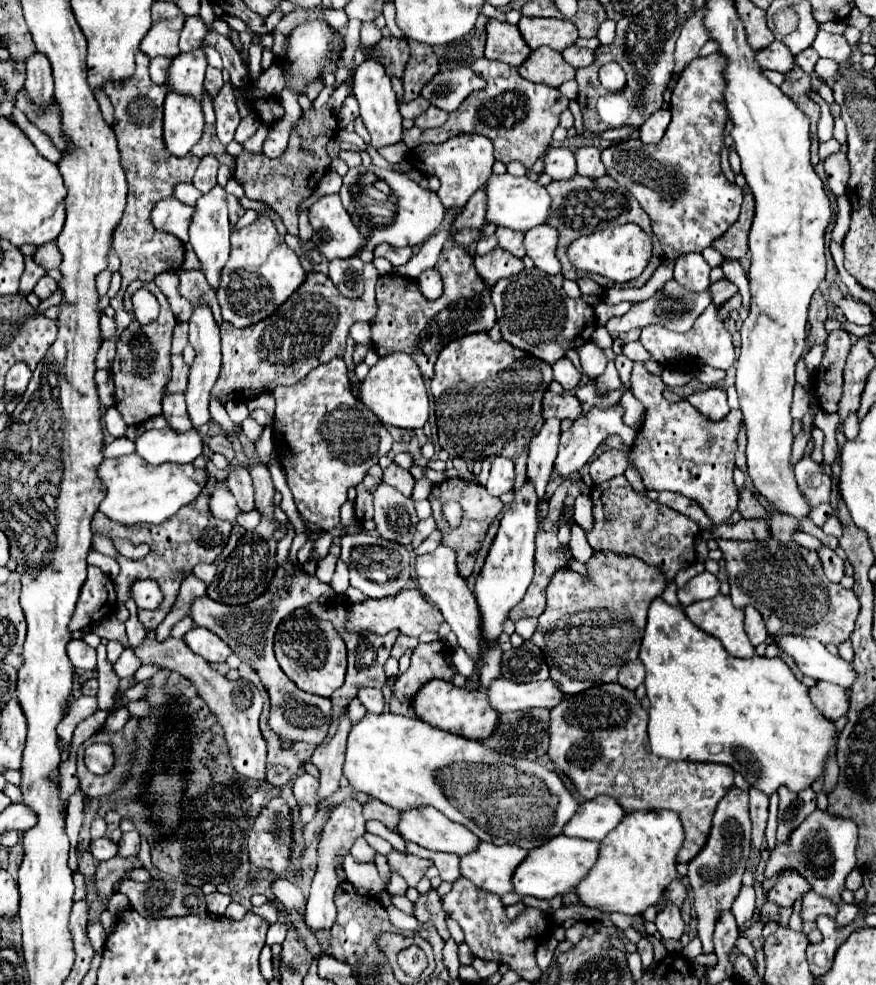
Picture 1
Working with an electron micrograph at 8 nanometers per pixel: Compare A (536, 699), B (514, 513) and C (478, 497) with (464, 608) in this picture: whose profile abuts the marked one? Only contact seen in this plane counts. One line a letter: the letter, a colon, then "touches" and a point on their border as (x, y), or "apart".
A: touches (492, 681)
B: touches (481, 622)
C: touches (456, 560)

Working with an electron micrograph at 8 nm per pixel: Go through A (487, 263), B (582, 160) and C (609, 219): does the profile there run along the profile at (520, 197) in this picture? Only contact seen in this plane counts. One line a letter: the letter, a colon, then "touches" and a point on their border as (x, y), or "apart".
A: apart
B: apart
C: touches (550, 203)

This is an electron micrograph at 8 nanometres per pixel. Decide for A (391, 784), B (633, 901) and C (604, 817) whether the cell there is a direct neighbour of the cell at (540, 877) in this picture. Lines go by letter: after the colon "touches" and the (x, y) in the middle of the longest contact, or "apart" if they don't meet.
A: touches (546, 841)
B: touches (591, 867)
C: touches (580, 838)

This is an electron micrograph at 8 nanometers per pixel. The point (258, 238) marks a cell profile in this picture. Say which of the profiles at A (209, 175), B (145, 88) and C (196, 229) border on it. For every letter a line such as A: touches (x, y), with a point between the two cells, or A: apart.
A: apart
B: touches (219, 306)
C: touches (226, 262)

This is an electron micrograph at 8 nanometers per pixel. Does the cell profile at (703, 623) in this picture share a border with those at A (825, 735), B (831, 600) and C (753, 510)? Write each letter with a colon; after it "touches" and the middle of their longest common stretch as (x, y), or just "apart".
A: touches (714, 637)
B: touches (733, 603)
C: apart

